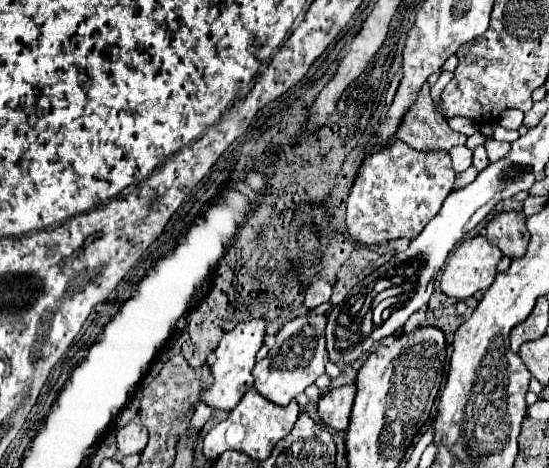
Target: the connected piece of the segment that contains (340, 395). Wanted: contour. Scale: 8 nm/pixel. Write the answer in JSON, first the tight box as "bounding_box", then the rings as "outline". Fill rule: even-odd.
{"bounding_box":[318,386,356,430],"outline":[[[340,386],[328,390],[318,402],[318,414],[322,422],[334,430],[346,430],[354,404],[356,386]]]}

